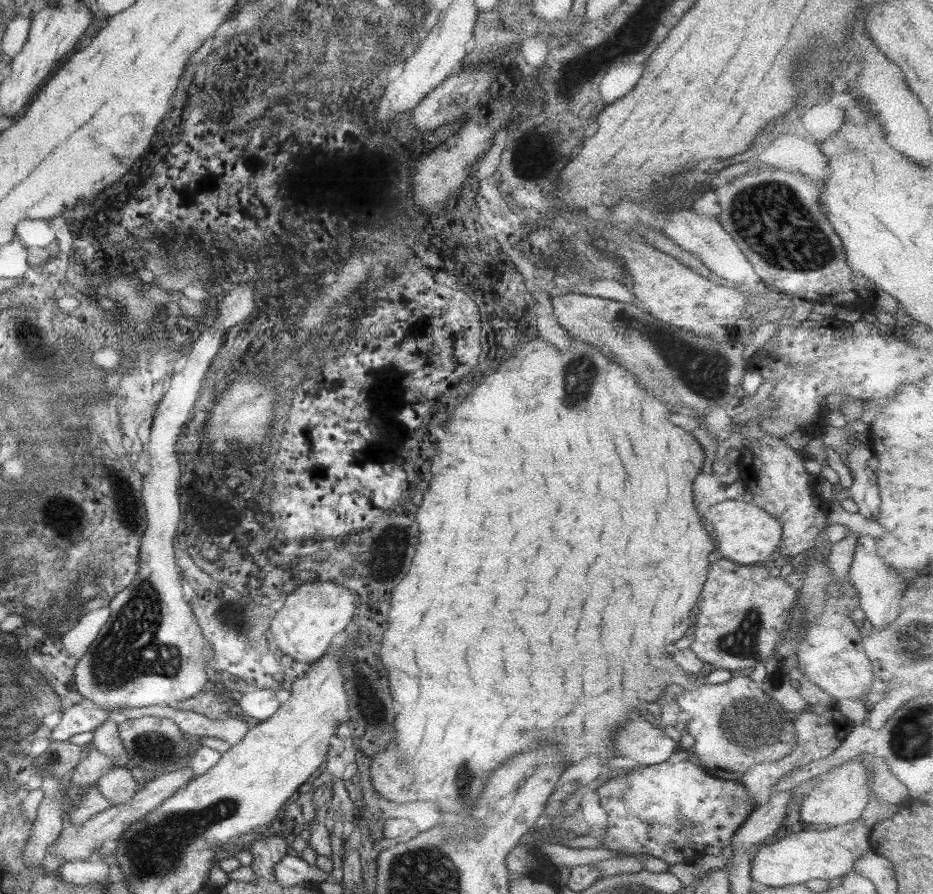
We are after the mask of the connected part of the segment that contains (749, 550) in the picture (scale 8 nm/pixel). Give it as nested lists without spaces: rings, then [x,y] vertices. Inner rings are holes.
[[[723,500],[709,506],[703,521],[711,532],[716,556],[747,566],[766,561],[781,540],[781,525],[767,511],[741,500]]]

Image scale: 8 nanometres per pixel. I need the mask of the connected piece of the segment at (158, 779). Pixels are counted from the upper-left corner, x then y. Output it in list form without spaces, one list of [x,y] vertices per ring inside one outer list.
[[[181,768],[175,772],[156,775],[154,779],[146,782],[141,789],[137,790],[135,795],[123,805],[117,804],[111,806],[103,812],[92,815],[81,827],[72,826],[68,822],[68,813],[62,817],[62,830],[56,842],[49,846],[50,853],[61,858],[62,864],[67,862],[75,862],[77,860],[85,860],[89,855],[93,854],[101,846],[112,845],[116,842],[127,828],[143,818],[145,814],[151,812],[161,805],[161,802],[185,786],[189,779],[193,779],[193,772],[189,768]]]

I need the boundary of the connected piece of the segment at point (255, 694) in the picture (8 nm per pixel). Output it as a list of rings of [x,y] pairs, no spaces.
[[[248,689],[236,697],[244,716],[253,723],[267,720],[280,705],[273,689]]]

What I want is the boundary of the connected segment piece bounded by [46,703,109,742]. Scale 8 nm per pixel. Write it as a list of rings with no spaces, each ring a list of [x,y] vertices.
[[[79,703],[60,709],[60,712],[59,723],[46,733],[50,742],[67,741],[67,738],[81,734],[81,732],[93,733],[95,728],[109,716],[108,711],[97,707],[85,709],[79,706]]]

